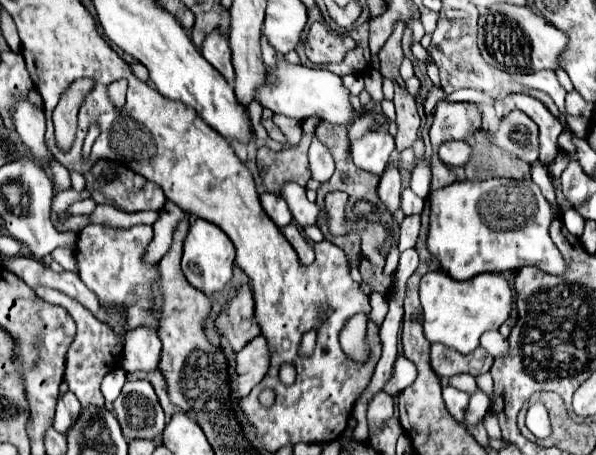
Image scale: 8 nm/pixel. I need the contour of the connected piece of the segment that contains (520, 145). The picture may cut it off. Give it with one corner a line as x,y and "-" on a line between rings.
513,110
501,118
495,132
485,132
491,144
497,148
521,158
527,164
537,162
539,142
537,142
537,124
529,120
521,110

